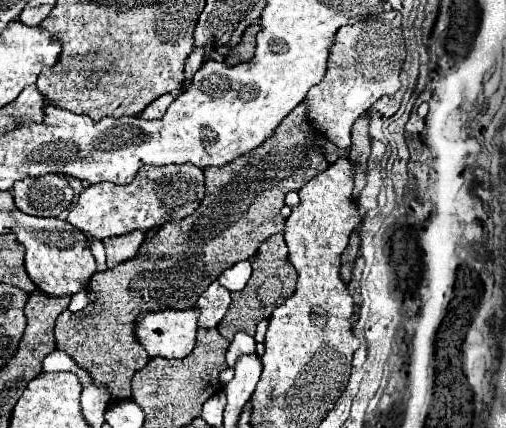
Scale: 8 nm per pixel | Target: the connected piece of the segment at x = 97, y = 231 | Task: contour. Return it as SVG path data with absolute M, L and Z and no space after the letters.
M189 163L165 165L165 167L147 165L141 167L135 179L127 185L103 181L99 185L89 185L87 189L83 189L77 205L69 211L67 221L79 231L85 231L97 239L123 235L133 229L145 233L151 227L159 227L167 221L175 221L191 215L199 207L203 195L205 195L203 169Z

